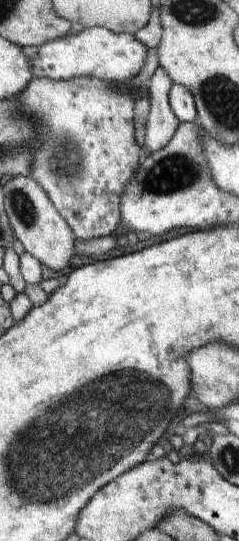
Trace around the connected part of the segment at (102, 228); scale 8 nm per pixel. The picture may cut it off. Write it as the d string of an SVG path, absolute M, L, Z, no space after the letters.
M72 77L57 81L49 78L32 78L19 94L18 111L32 118L39 147L32 153L29 177L44 190L80 242L111 236L119 227L120 201L125 186L141 165L143 151L136 142L134 99L125 88L118 88L111 80L94 77Z

